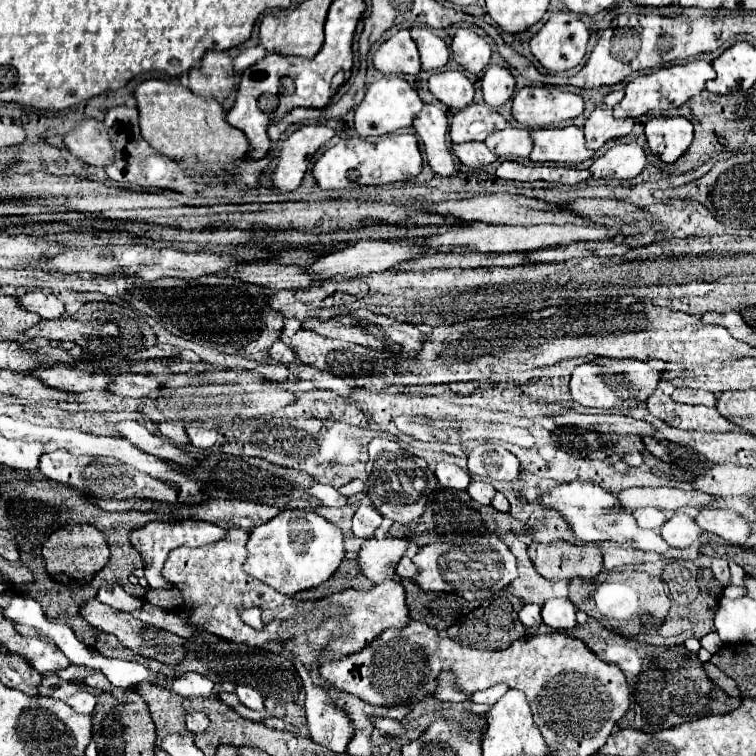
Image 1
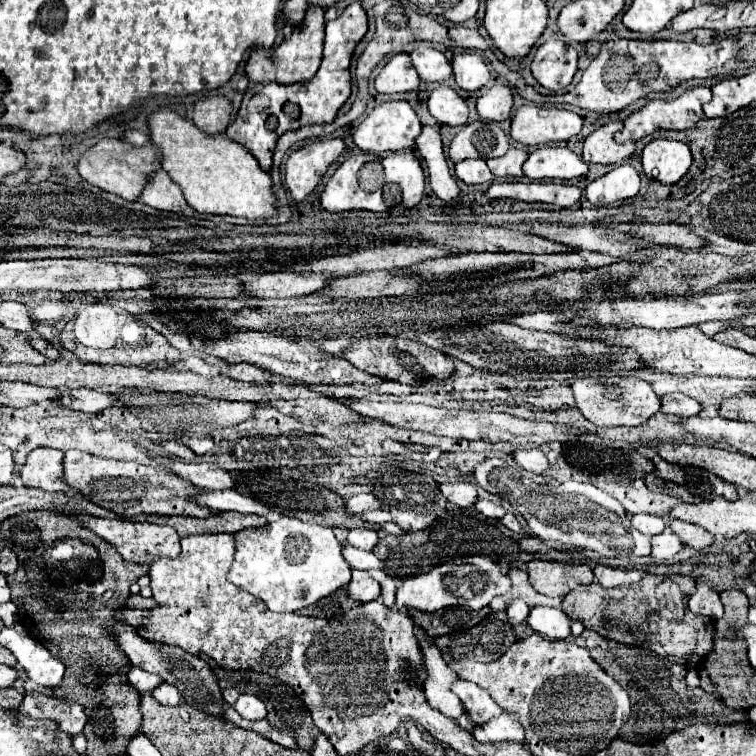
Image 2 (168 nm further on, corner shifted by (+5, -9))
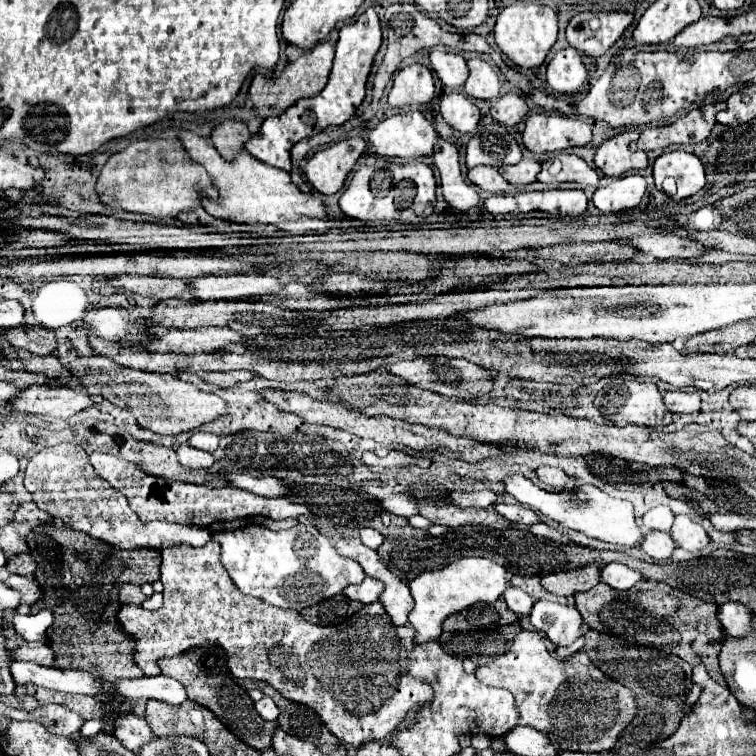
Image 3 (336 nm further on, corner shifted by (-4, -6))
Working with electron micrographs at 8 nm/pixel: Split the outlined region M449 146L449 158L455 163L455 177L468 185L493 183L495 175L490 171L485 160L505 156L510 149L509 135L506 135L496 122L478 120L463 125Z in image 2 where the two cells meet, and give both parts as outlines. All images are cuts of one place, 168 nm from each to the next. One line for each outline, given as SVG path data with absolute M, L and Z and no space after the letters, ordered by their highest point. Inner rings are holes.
M478 120L463 126L449 146L449 158L454 163L500 158L510 149L509 135L496 122Z
M469 159L455 163L455 177L468 185L493 183L495 179L495 175L487 166L487 162L481 159Z

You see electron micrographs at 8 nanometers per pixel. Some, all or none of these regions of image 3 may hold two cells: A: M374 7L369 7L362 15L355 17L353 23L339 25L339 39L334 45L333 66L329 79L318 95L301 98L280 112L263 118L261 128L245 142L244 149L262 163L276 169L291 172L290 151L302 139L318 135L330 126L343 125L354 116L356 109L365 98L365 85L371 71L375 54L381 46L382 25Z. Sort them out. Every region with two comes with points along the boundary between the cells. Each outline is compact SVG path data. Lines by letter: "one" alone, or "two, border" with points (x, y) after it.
A: one

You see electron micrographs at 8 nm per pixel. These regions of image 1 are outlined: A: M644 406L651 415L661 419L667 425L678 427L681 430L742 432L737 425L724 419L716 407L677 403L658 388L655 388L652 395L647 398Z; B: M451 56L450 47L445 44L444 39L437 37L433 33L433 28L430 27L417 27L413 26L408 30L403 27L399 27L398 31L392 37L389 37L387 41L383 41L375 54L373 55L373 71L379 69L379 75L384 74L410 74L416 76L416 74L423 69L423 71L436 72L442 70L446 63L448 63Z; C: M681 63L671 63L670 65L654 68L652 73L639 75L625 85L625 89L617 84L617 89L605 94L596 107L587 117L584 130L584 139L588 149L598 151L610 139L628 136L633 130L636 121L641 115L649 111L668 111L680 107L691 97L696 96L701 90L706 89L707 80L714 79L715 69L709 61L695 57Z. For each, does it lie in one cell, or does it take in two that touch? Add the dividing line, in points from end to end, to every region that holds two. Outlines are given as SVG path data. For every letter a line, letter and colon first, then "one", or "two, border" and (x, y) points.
A: one
B: two, border (410, 30), (410, 37), (419, 53), (421, 68)
C: two, border (624, 90), (623, 96), (613, 107), (612, 113), (616, 117), (630, 116), (633, 118)

